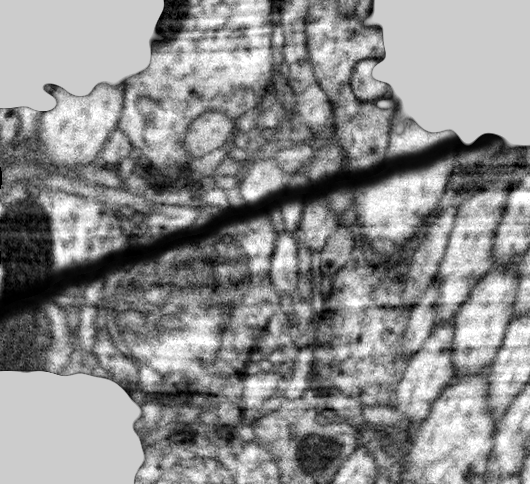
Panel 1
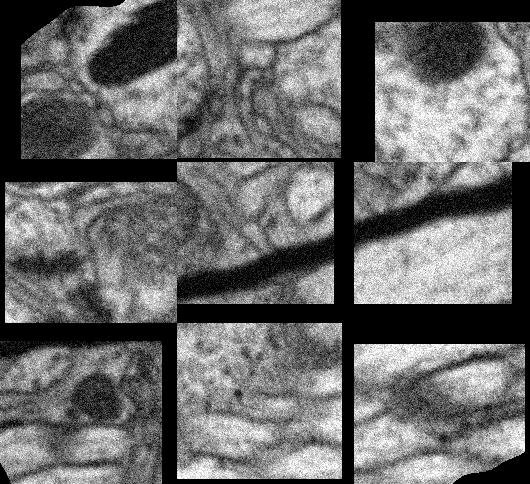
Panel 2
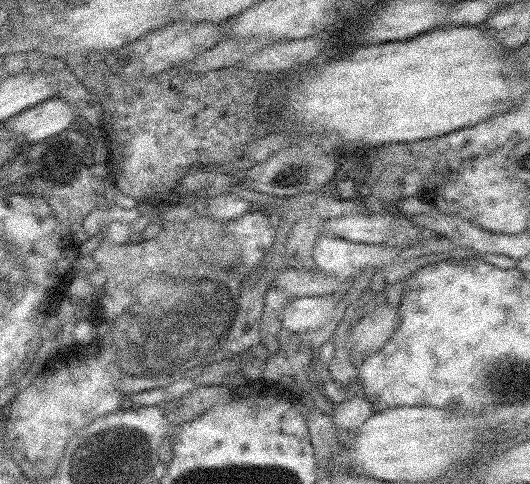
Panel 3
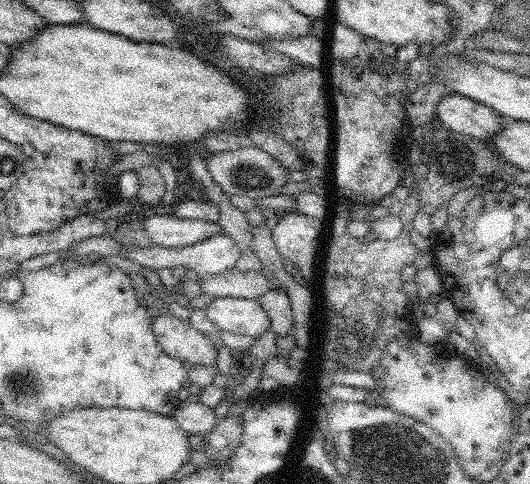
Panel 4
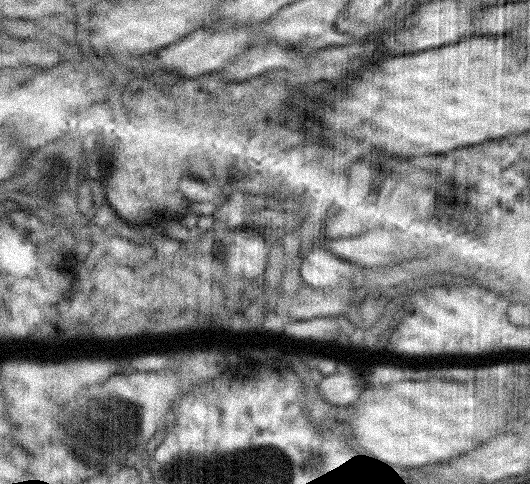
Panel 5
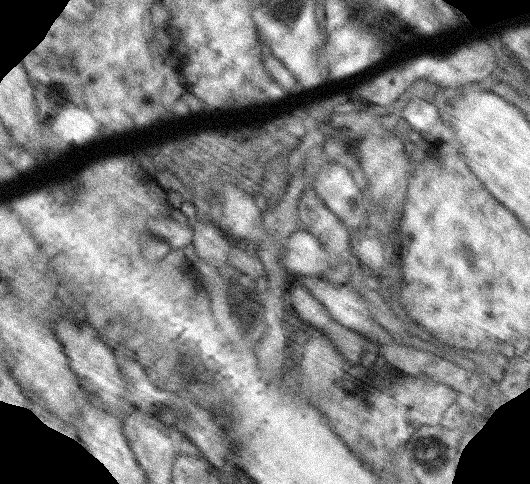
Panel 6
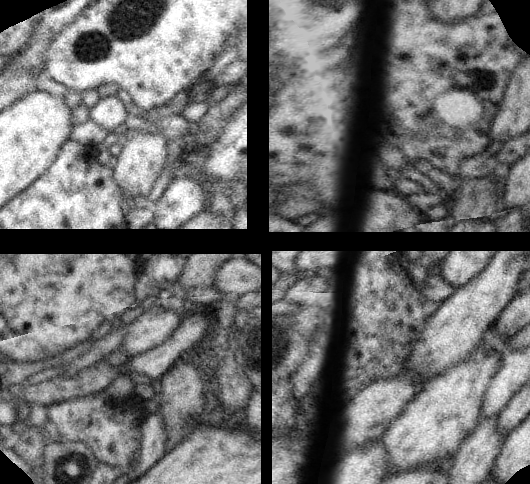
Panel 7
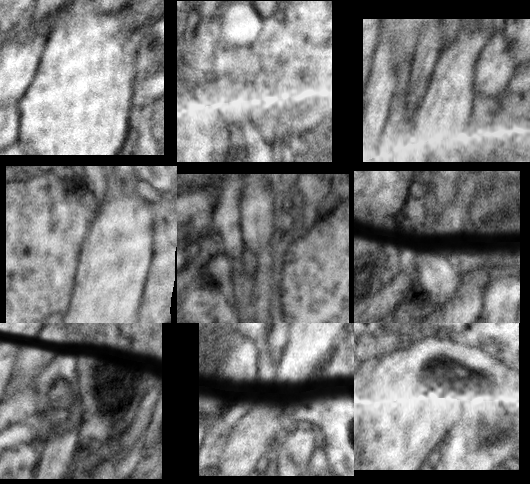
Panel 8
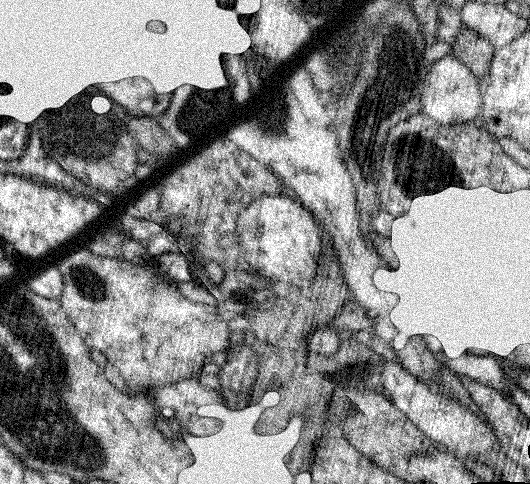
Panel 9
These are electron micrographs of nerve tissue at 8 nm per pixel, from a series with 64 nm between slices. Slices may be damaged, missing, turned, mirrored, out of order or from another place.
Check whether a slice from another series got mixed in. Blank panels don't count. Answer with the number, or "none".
9

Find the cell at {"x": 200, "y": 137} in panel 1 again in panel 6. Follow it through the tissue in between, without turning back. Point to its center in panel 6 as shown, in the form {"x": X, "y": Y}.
{"x": 384, "y": 162}

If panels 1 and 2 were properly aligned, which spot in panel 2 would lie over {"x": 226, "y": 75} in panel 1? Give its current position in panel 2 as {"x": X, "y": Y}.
{"x": 420, "y": 148}

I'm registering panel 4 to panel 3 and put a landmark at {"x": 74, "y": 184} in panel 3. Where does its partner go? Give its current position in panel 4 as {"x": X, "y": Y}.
{"x": 442, "y": 182}

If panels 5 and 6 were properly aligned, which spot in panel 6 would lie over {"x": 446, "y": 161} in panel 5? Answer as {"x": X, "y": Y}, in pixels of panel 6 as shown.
{"x": 331, "y": 409}

